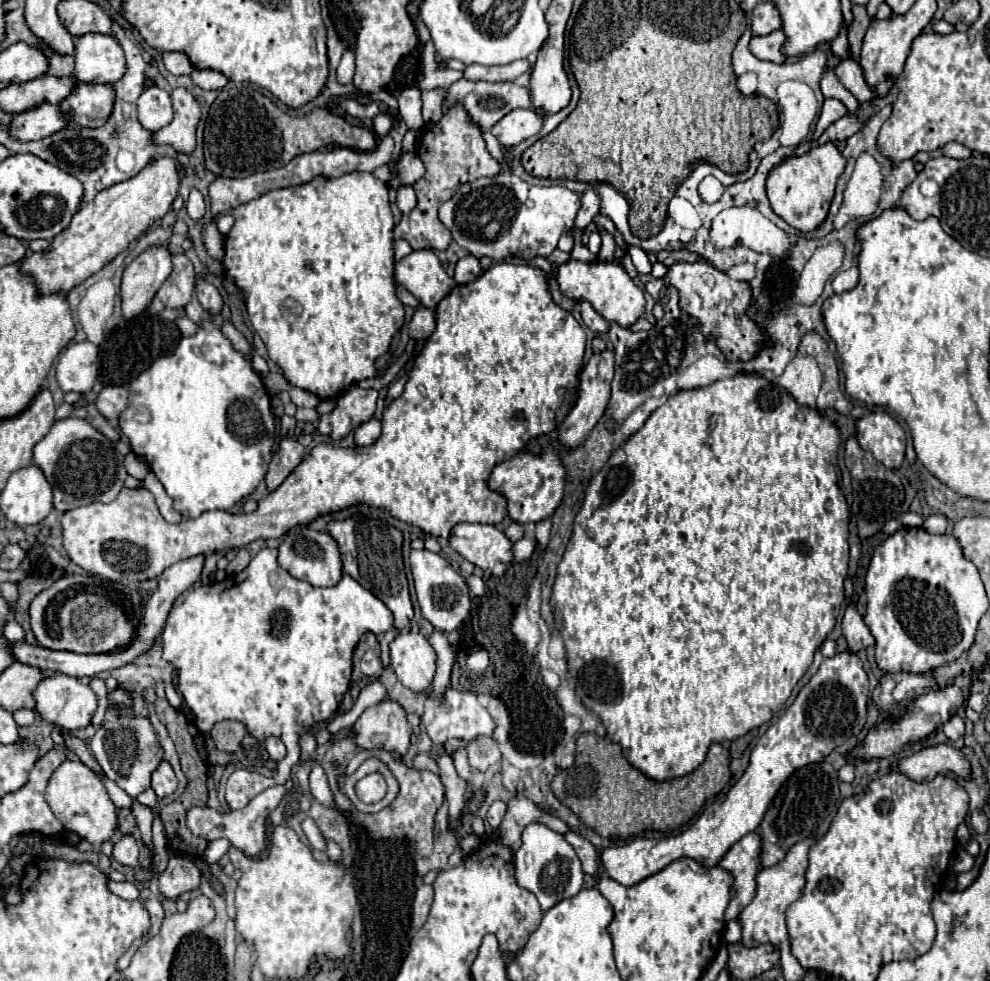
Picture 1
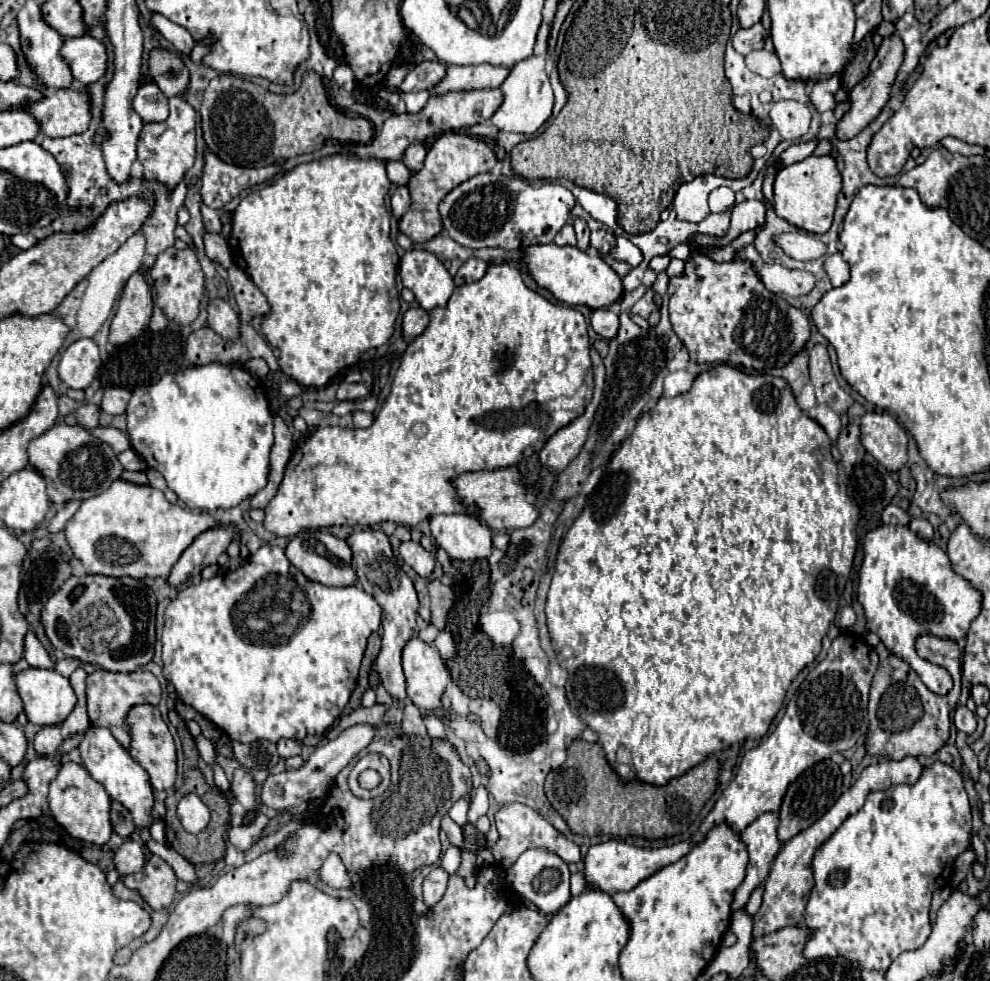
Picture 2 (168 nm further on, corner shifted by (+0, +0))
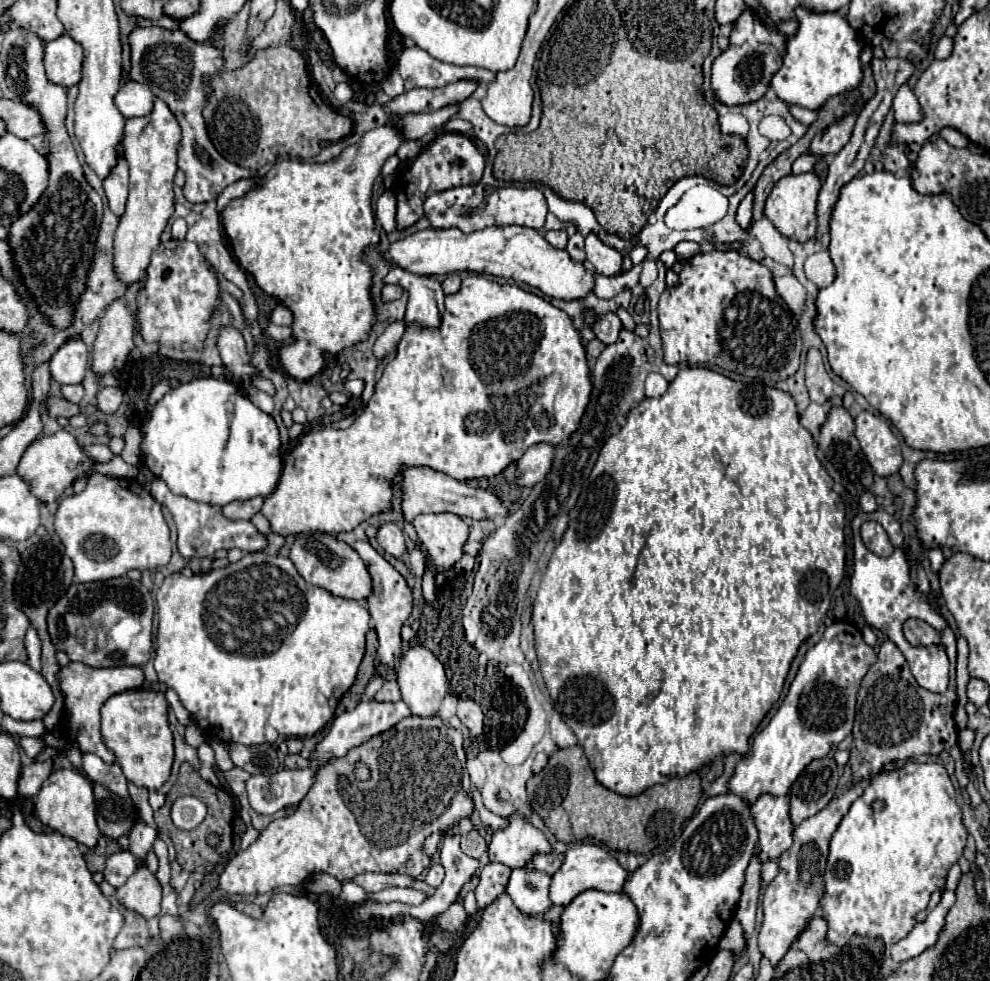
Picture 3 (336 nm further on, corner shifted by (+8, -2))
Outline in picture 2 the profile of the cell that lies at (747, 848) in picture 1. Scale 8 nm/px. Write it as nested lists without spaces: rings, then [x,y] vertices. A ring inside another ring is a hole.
[[[762,814],[758,820],[754,820],[744,832],[742,832],[742,842],[748,848],[748,868],[746,868],[746,878],[742,886],[734,892],[734,902],[732,902],[732,912],[742,910],[750,898],[750,894],[766,880],[770,864],[774,856],[780,850],[780,842],[776,838],[776,824],[778,824],[778,814]]]

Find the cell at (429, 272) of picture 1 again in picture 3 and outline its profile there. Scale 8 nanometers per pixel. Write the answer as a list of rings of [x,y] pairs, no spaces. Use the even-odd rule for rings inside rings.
[[[392,266],[382,282],[384,284],[400,284],[404,290],[408,290],[410,298],[408,298],[408,304],[406,304],[404,324],[420,324],[424,328],[438,328],[438,324],[442,320],[442,312],[444,312],[444,292],[442,292],[440,282],[436,282],[430,276],[418,276],[418,274],[406,272],[398,266]]]

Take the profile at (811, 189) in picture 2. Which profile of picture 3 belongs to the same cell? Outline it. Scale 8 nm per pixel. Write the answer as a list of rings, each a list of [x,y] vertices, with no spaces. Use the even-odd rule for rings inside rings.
[[[806,172],[800,176],[784,176],[780,178],[770,196],[766,198],[764,206],[764,216],[790,240],[796,242],[806,242],[814,238],[816,234],[816,202],[818,202],[818,192],[820,192],[820,180],[814,172]]]

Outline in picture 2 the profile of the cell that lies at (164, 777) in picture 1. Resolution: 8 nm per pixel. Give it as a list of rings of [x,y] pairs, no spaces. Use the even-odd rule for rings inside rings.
[[[150,704],[134,706],[128,714],[128,724],[130,724],[130,734],[132,734],[130,754],[150,774],[150,784],[154,790],[158,790],[158,792],[170,790],[176,782],[176,746],[174,746],[172,734],[168,730],[168,726],[164,724],[158,708],[150,706]]]

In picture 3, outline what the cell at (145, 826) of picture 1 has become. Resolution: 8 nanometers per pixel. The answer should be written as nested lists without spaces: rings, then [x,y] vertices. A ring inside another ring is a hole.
[[[140,866],[126,880],[126,884],[116,890],[116,898],[126,910],[138,912],[144,918],[154,918],[160,914],[162,888],[150,870],[146,866]]]

